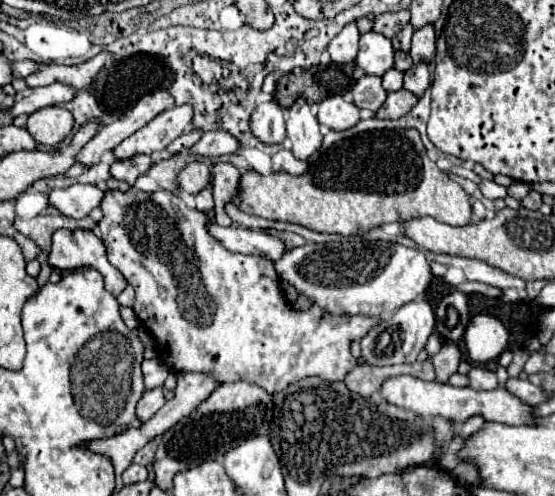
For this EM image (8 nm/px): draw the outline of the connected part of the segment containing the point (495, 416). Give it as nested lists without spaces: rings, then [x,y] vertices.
[[[394,376],[394,378],[388,378],[384,382],[382,396],[390,404],[404,406],[404,408],[408,408],[408,410],[412,410],[424,418],[444,416],[444,418],[454,420],[454,422],[466,422],[466,418],[470,418],[472,414],[480,414],[482,418],[492,418],[496,422],[514,424],[514,426],[518,426],[520,422],[528,422],[528,418],[534,418],[532,406],[526,406],[524,402],[520,402],[506,388],[496,388],[492,392],[480,392],[480,390],[472,390],[468,386],[456,388],[450,384],[440,384],[440,382],[424,382],[424,380],[418,380],[412,376]]]

